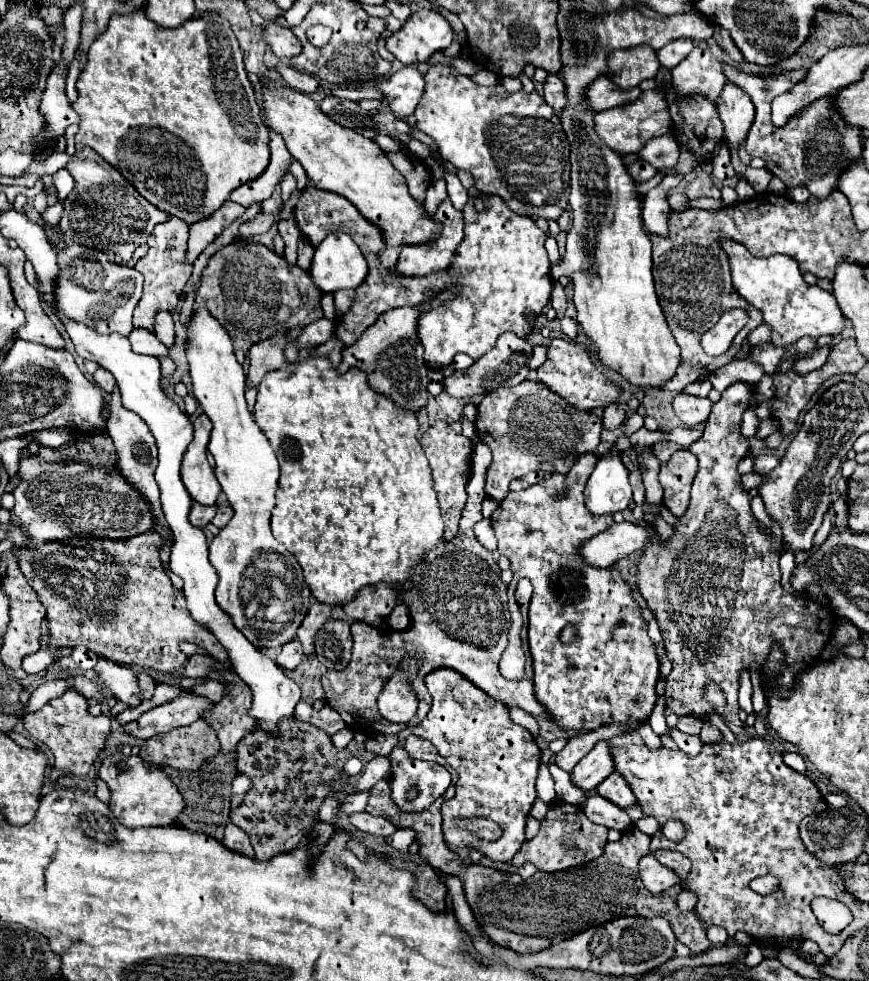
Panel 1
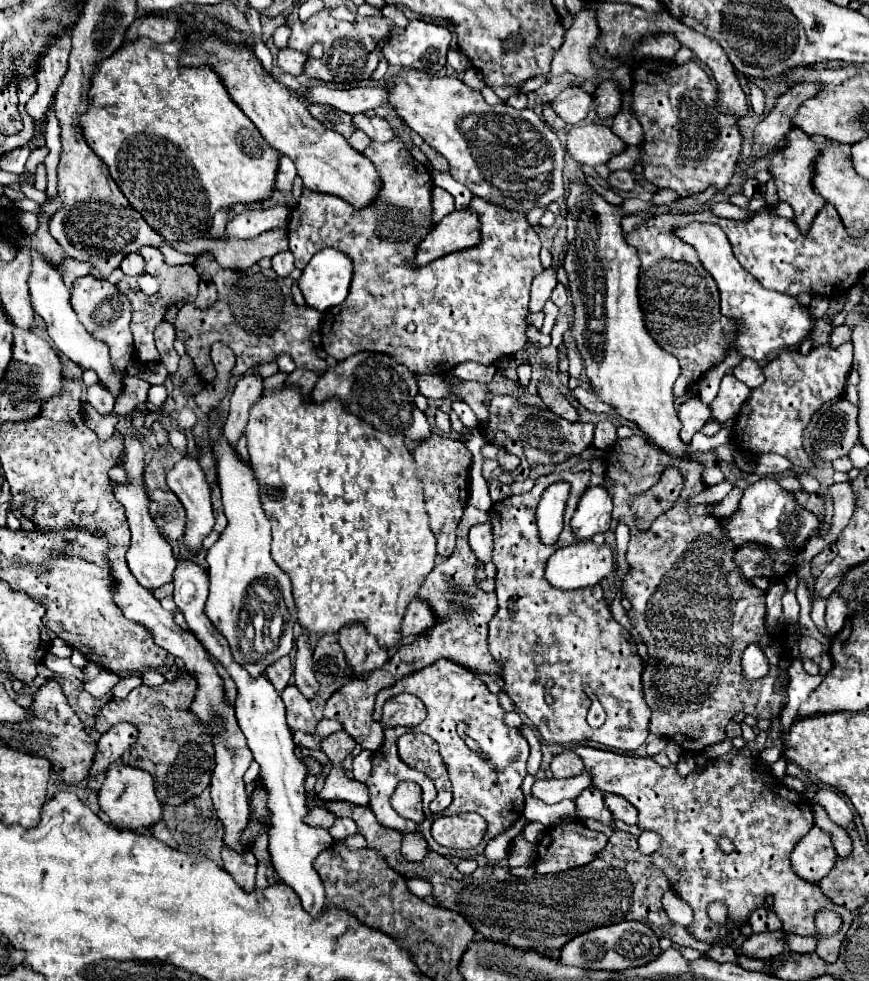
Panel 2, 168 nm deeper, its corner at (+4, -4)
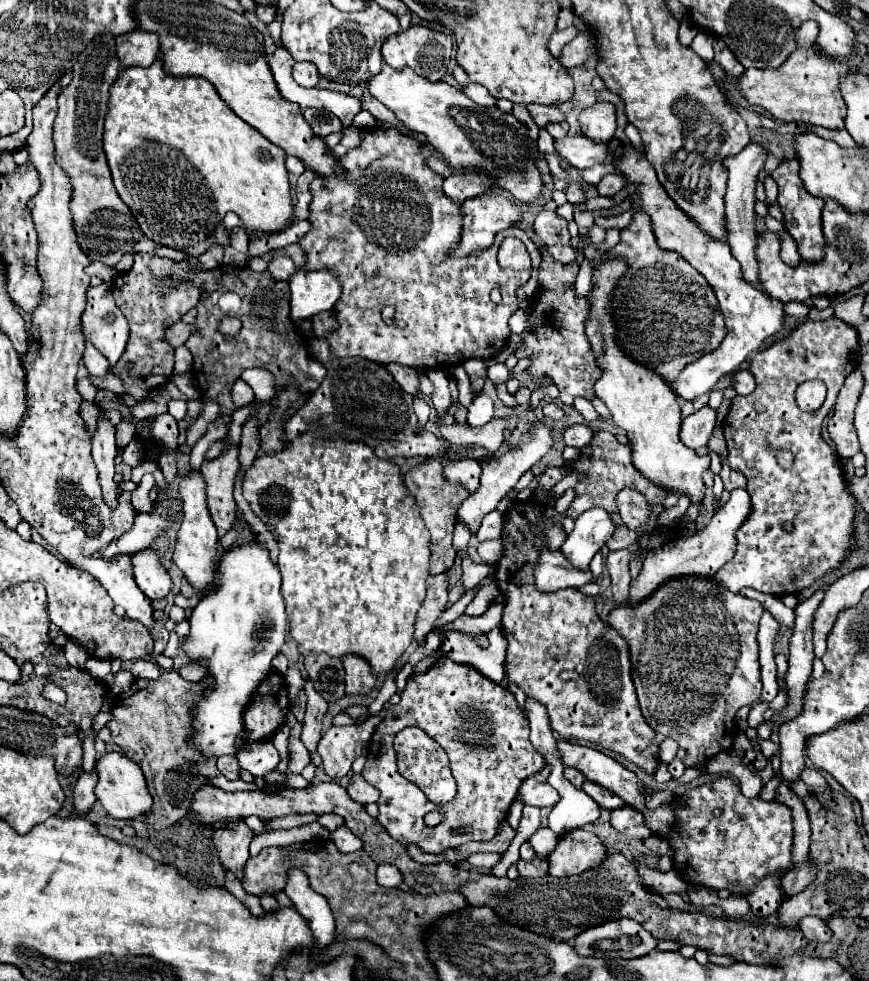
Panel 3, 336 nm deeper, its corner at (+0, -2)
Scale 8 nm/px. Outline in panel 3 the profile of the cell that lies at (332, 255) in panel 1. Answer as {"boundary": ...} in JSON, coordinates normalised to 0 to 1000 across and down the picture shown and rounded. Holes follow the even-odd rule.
{"boundary":[[[377,274],[341,276],[334,284],[334,323],[338,327],[357,325],[364,319],[380,317],[391,303],[391,288]]]}

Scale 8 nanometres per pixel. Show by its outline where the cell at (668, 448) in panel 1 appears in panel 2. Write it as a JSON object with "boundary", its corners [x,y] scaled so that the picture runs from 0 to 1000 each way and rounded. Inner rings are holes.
{"boundary":[[[727,443],[723,448],[711,448],[709,454],[700,460],[697,468],[697,486],[704,488],[704,494],[700,494],[700,501],[707,511],[707,521],[704,527],[711,531],[718,531],[725,537],[725,554],[720,562],[720,570],[725,576],[725,582],[716,590],[716,602],[727,615],[725,635],[734,641],[739,653],[746,660],[748,666],[748,676],[743,676],[739,694],[741,694],[741,710],[750,723],[748,731],[748,747],[757,747],[759,751],[769,751],[776,757],[780,757],[785,764],[806,768],[815,759],[831,757],[835,755],[835,739],[838,735],[849,727],[863,727],[872,733],[893,733],[900,727],[900,715],[902,708],[900,704],[895,706],[891,702],[895,686],[898,686],[898,674],[900,662],[907,655],[907,647],[900,645],[895,649],[888,649],[879,637],[879,602],[868,598],[858,588],[854,588],[852,578],[845,572],[847,556],[840,551],[840,547],[833,543],[831,529],[819,525],[817,513],[808,515],[794,515],[794,507],[808,503],[815,498],[810,492],[810,474],[801,468],[794,466],[773,466],[764,460],[759,460],[755,454],[750,454],[743,445],[739,443]],[[766,472],[773,472],[780,476],[787,484],[787,501],[783,509],[776,513],[776,517],[757,527],[748,535],[748,539],[736,541],[732,539],[732,525],[727,523],[725,511],[727,507],[739,505],[746,501],[755,490]],[[861,655],[872,655],[879,660],[879,666],[886,674],[886,684],[877,692],[858,692],[854,686],[852,670],[854,664],[858,662]]]}

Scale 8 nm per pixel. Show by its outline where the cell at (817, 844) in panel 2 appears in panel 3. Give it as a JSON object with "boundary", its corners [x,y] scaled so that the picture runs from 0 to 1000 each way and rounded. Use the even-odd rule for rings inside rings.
{"boundary":[[[928,878],[921,884],[916,884],[909,890],[904,890],[900,894],[898,904],[900,904],[900,908],[902,908],[904,914],[911,914],[911,912],[918,912],[921,908],[925,908],[925,904],[934,898],[934,894],[939,894],[939,886],[932,884],[930,878]]]}

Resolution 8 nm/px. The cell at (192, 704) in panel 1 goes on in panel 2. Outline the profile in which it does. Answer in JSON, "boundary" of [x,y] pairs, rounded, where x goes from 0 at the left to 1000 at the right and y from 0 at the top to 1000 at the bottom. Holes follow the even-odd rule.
{"boundary":[[[147,737],[131,739],[113,755],[113,768],[110,768],[108,780],[104,784],[104,790],[120,786],[127,778],[136,776],[145,766],[150,766],[154,755],[157,755],[157,739],[147,739]]]}

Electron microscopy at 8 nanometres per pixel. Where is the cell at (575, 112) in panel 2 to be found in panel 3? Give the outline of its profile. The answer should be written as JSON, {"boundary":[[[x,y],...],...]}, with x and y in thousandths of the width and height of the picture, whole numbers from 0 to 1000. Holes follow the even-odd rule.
{"boundary":[[[605,107],[610,119],[619,129],[628,129],[631,125],[644,125],[649,121],[647,113],[642,109],[628,109],[628,107]]]}

